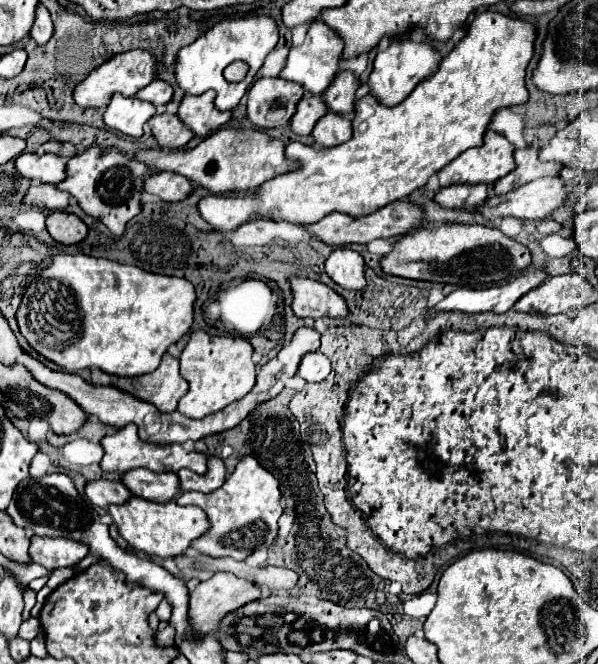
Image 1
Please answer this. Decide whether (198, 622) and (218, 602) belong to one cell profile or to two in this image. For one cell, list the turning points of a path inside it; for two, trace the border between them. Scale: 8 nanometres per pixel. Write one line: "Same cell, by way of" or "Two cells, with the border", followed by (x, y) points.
Same cell, by way of (208, 611)

